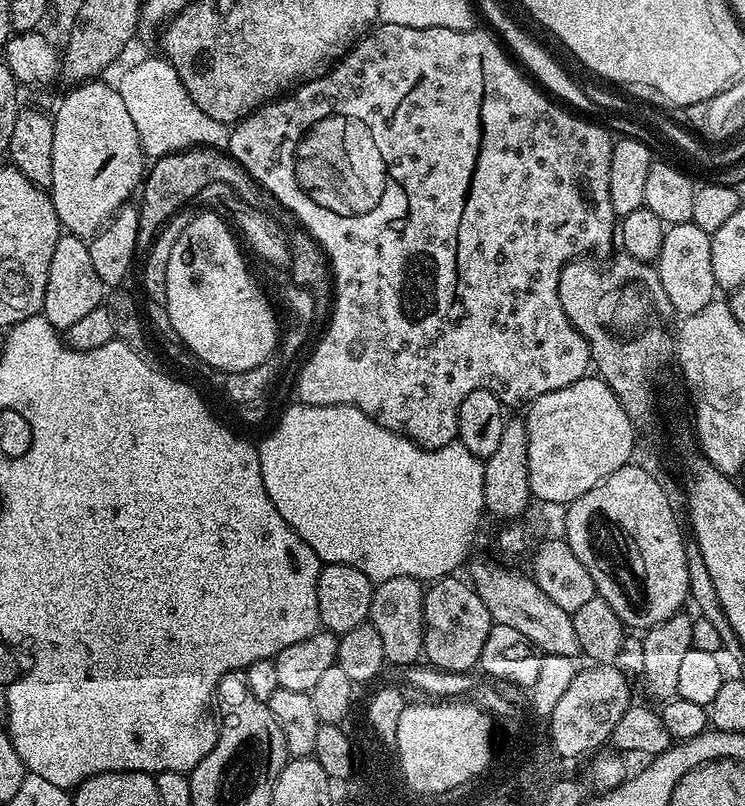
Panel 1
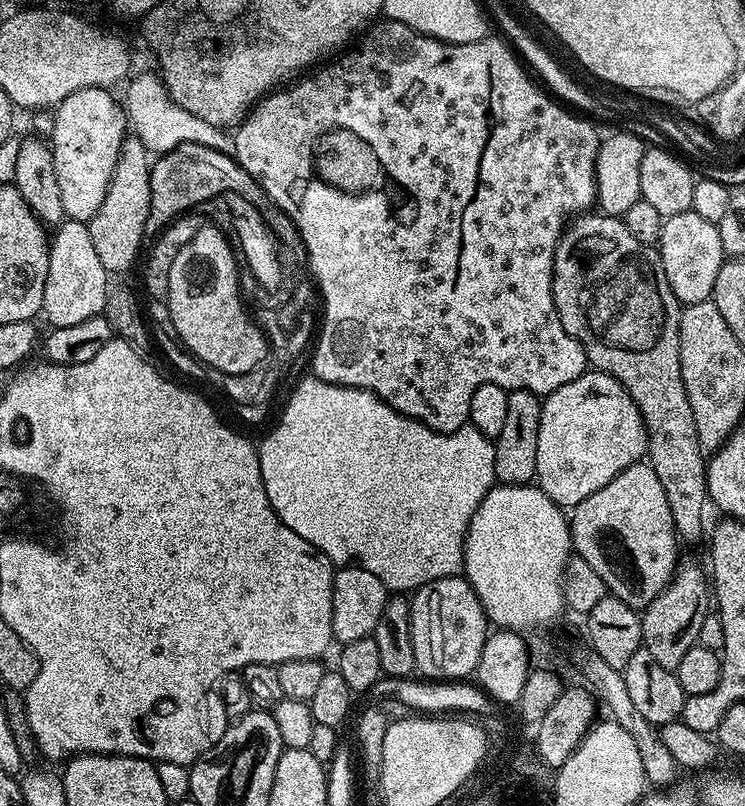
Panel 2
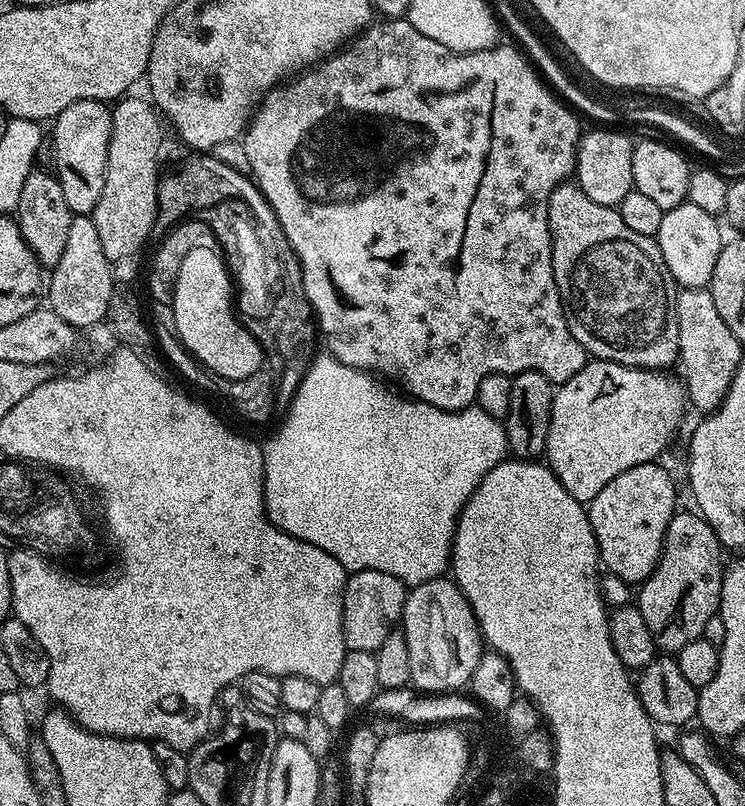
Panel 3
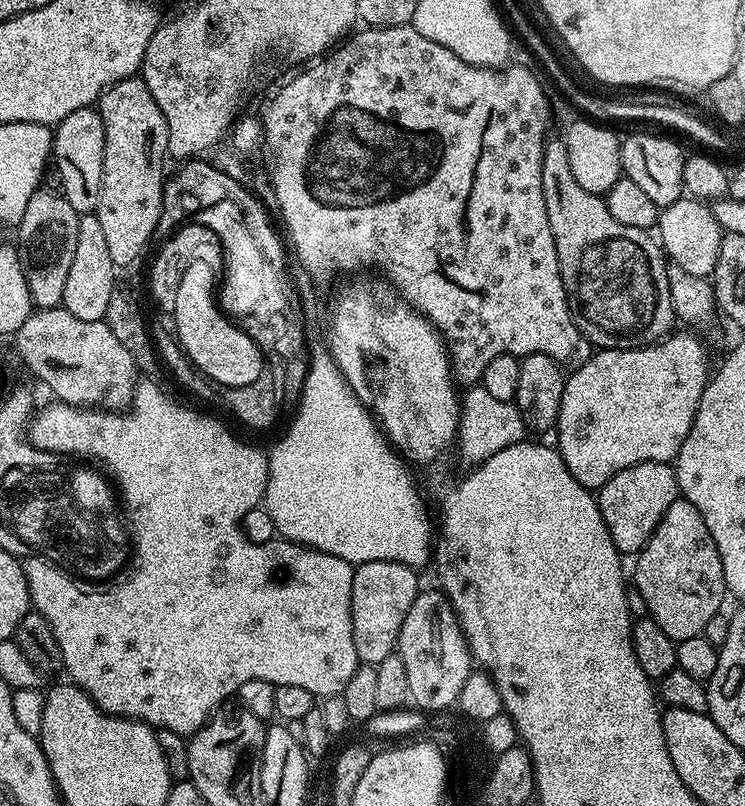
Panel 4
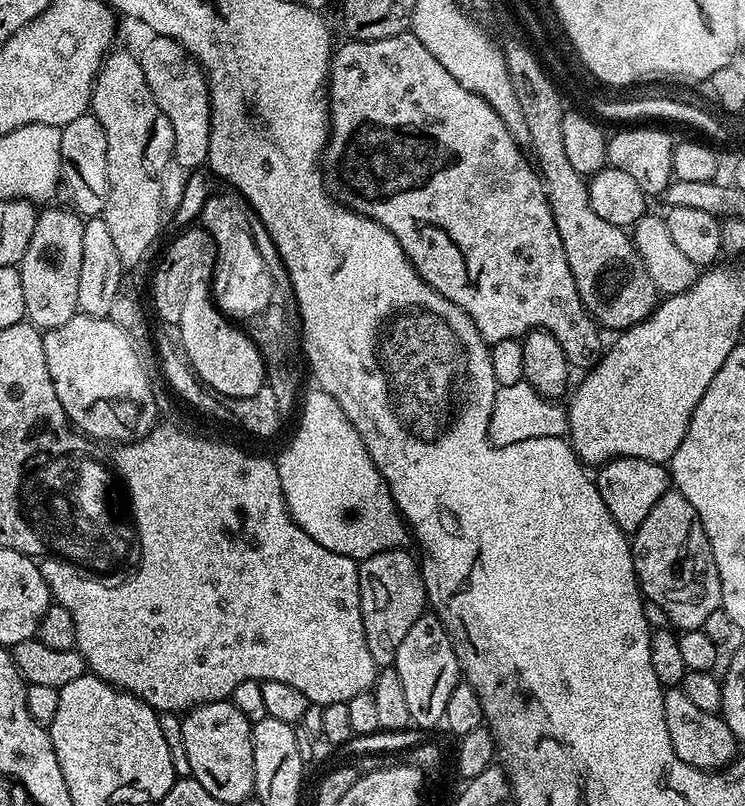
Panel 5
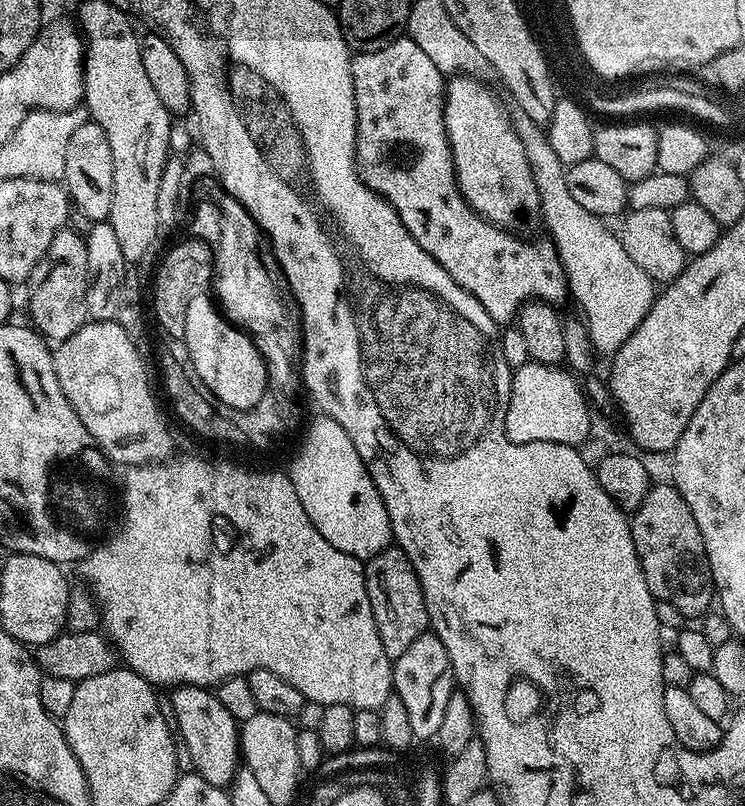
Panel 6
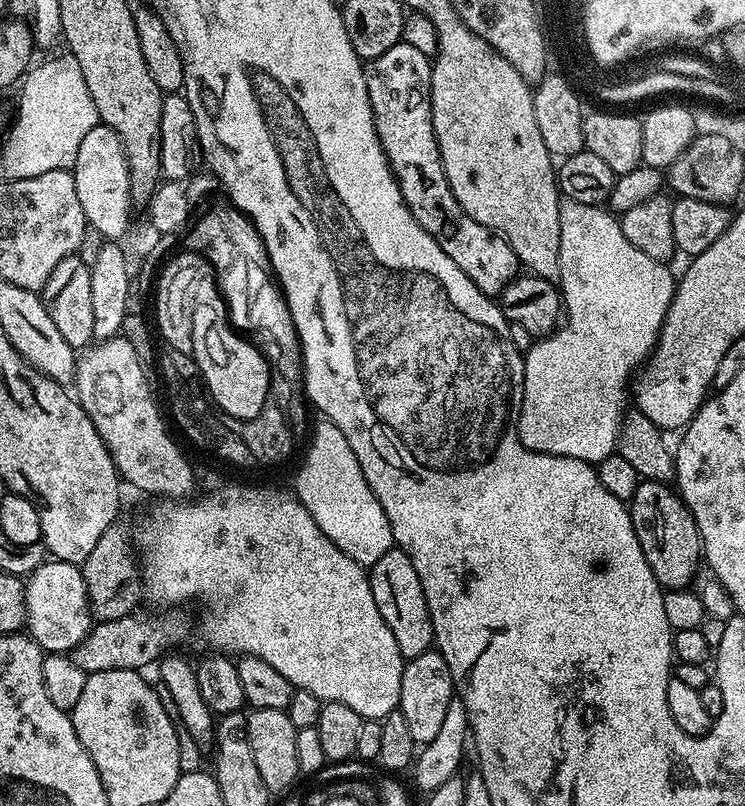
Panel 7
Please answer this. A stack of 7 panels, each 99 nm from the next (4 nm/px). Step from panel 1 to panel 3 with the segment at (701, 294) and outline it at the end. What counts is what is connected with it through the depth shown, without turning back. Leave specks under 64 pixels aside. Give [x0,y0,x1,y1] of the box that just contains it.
[654,202,726,289]

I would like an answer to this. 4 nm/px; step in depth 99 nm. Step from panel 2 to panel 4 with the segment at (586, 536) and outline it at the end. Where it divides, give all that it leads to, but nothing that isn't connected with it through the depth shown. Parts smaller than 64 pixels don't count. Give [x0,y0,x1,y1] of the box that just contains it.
[598,462,676,554]

